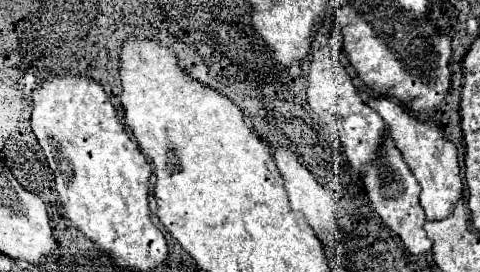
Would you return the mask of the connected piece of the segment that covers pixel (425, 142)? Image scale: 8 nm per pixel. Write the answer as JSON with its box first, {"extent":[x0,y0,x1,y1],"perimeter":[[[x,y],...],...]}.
{"extent":[360,96,462,220],"perimeter":[[[360,96],[368,106],[372,106],[382,120],[390,126],[390,134],[404,156],[404,162],[410,166],[412,174],[418,178],[422,186],[420,204],[426,212],[428,220],[440,220],[452,214],[454,202],[462,196],[462,180],[460,180],[460,164],[458,164],[458,150],[456,146],[442,134],[436,124],[422,122],[410,110],[406,110],[400,102],[378,102],[374,96]]]}

